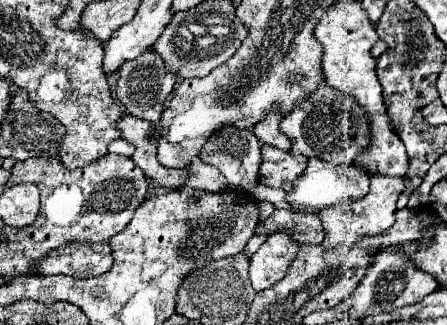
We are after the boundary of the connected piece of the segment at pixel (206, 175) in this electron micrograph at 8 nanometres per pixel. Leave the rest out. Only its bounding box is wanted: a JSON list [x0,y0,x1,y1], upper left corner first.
[180,159,226,193]

